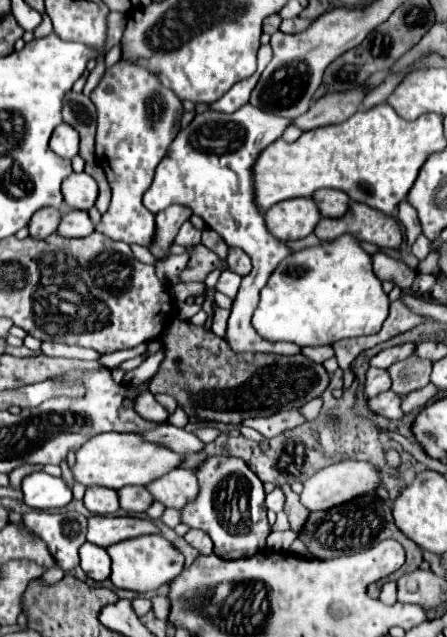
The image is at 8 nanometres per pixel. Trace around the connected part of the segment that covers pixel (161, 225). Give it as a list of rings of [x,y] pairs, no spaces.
[[[170,206],[162,212],[156,214],[156,232],[154,232],[154,240],[152,244],[148,246],[152,256],[156,260],[162,260],[168,256],[170,252],[170,246],[178,234],[178,228],[182,226],[184,220],[188,220],[192,216],[192,212],[188,212],[186,208],[178,208],[176,206]]]

